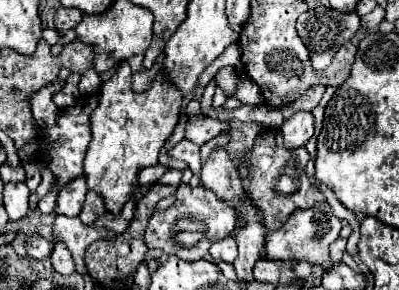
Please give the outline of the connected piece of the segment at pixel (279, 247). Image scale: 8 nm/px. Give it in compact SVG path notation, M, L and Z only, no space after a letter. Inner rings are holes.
M327 202L315 204L315 208L297 210L287 219L281 230L267 236L267 258L269 260L303 260L309 262L323 272L329 272L335 262L329 258L329 246L339 238L341 220L333 216L333 210Z

